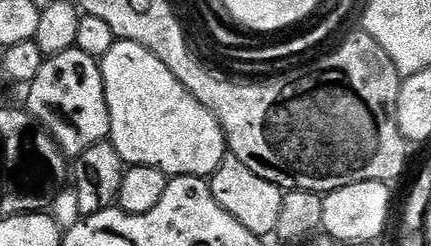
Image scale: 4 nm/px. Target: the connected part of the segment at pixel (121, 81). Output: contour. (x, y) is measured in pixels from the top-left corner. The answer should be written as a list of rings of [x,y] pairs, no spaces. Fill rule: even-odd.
[[[117,40],[111,50],[107,50],[107,54],[100,57],[99,63],[109,111],[108,139],[126,165],[142,164],[158,168],[170,178],[212,177],[213,171],[225,161],[227,155],[225,135],[215,117],[177,81],[175,74],[171,74],[171,70],[167,70],[167,66],[163,66],[163,62],[159,62],[159,58],[151,54],[151,50],[130,40]]]

